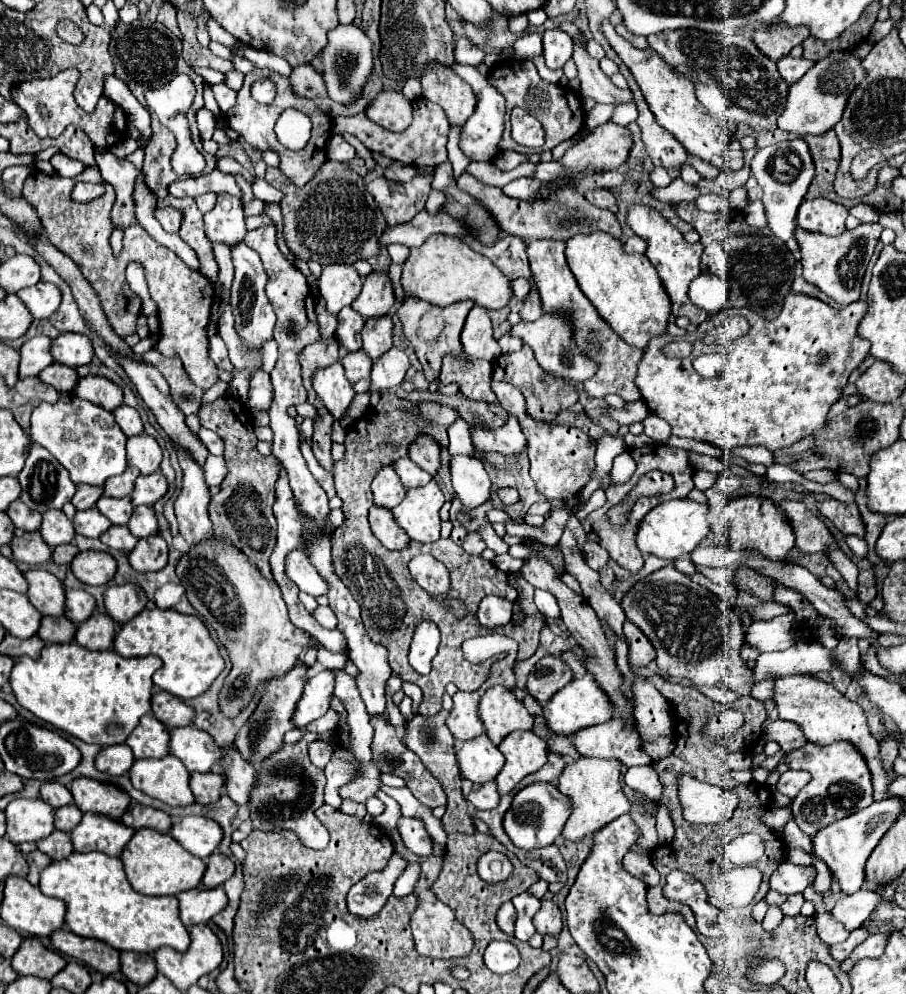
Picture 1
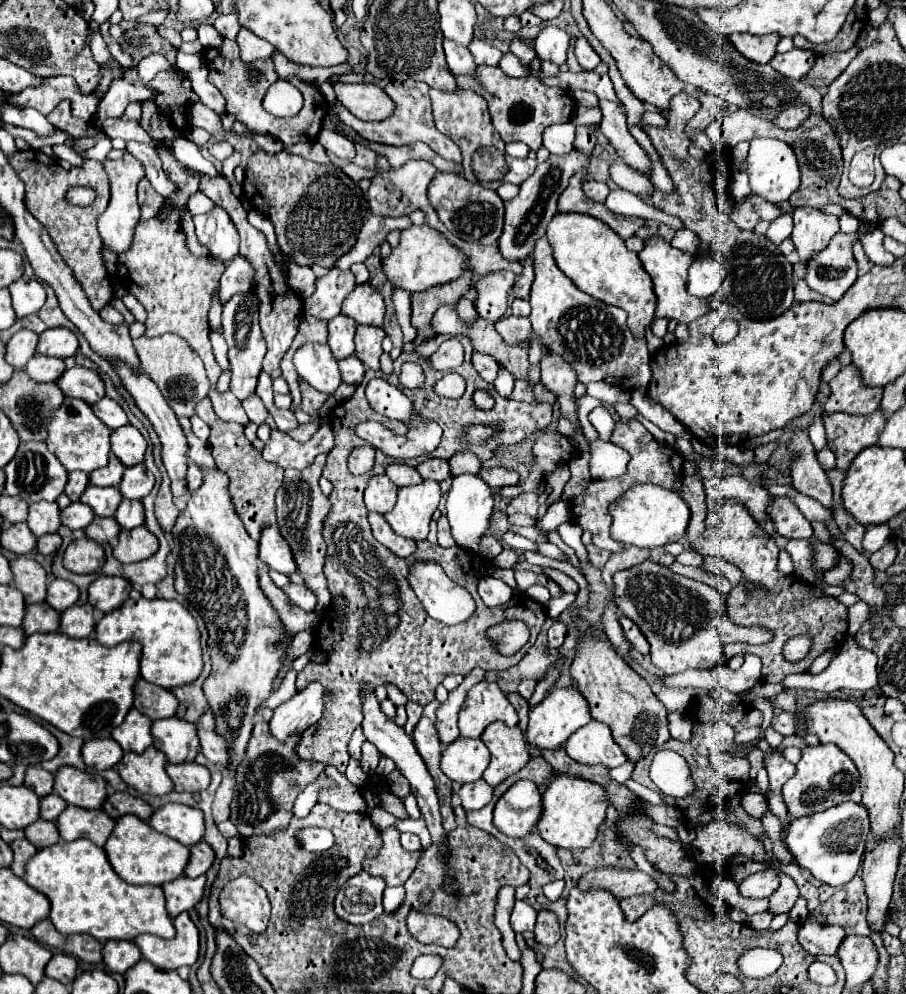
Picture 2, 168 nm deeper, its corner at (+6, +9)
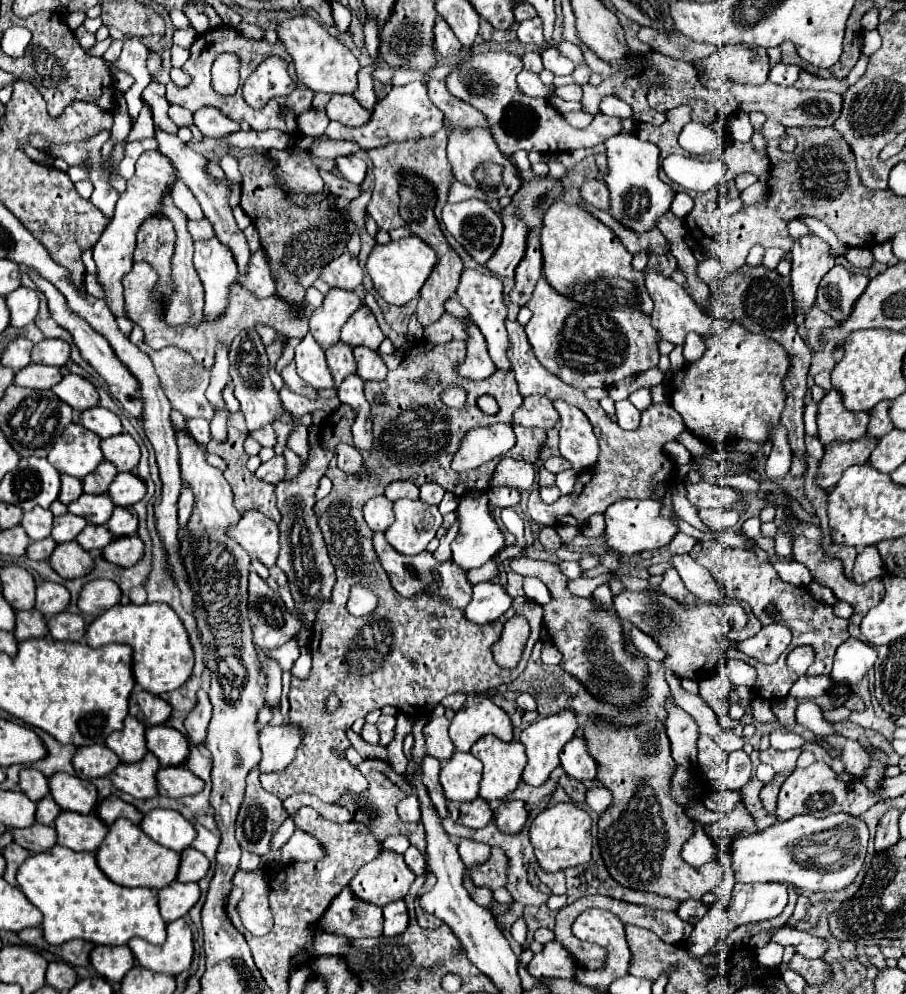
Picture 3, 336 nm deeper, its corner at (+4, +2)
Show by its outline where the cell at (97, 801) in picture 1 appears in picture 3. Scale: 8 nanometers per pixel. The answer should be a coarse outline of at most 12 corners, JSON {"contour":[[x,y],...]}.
{"contour":[[69,773],[49,779],[51,797],[65,811],[93,813],[91,781]]}

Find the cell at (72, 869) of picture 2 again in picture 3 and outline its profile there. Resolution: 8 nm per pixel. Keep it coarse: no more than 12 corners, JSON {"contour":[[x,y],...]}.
{"contour":[[95,853],[31,855],[17,883],[51,945],[159,945],[157,893]]}

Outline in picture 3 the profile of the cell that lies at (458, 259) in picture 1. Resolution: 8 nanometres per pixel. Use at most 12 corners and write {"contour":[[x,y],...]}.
{"contour":[[417,235],[375,245],[367,269],[387,303],[419,295],[437,261]]}

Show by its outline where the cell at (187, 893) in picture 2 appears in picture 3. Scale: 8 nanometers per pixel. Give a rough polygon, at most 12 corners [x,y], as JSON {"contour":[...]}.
{"contour":[[171,883],[159,891],[161,917],[185,917],[199,901],[197,883]]}

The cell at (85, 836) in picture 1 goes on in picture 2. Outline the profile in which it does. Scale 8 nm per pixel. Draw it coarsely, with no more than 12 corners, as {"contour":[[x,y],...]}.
{"contour":[[67,806],[57,818],[63,840],[103,846],[115,822],[103,810]]}

